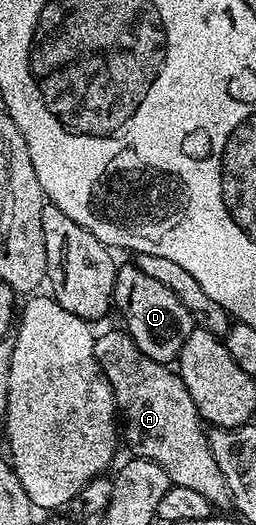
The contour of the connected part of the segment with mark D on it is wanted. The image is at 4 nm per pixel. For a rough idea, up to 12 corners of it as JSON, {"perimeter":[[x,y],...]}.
{"perimeter":[[133,262],[113,304],[135,346],[176,361],[195,327],[175,290]]}

